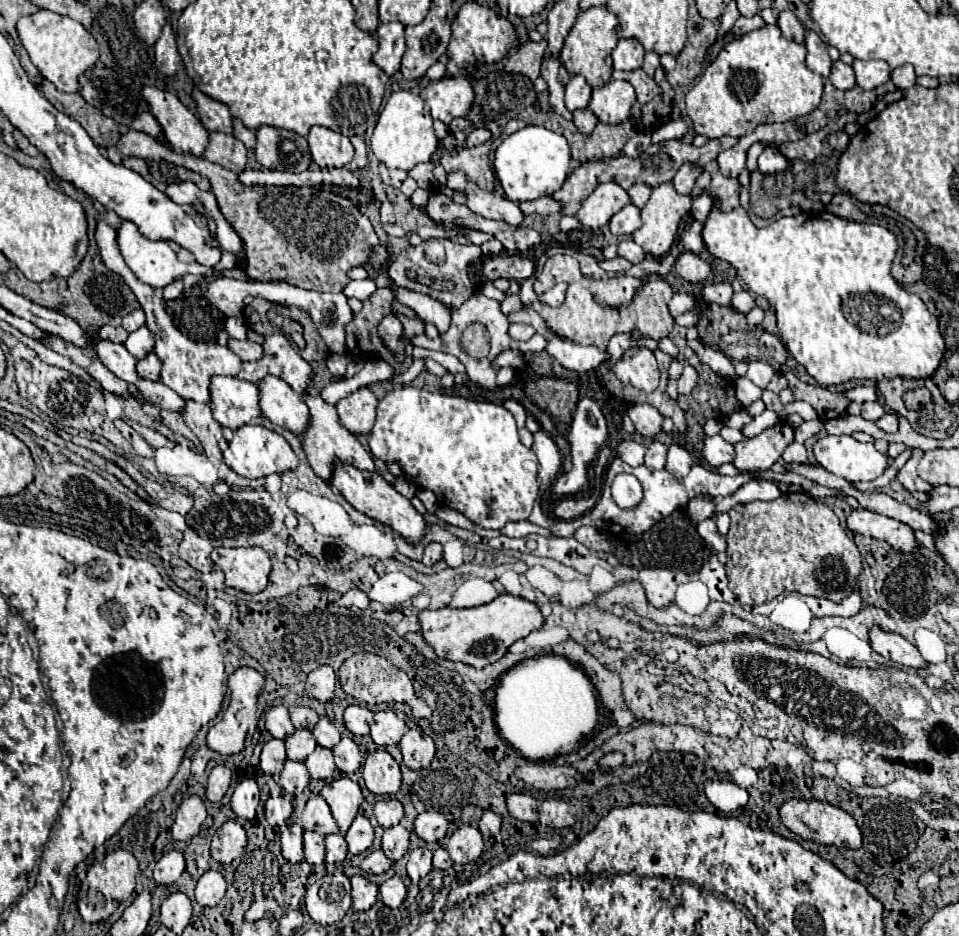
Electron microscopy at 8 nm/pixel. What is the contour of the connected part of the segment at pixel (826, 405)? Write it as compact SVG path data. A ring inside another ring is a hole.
M785 372L785 378L789 382L789 390L793 392L795 400L809 402L817 410L819 418L823 418L823 420L831 420L831 418L843 416L845 408L851 402L843 392L827 390L827 388L813 386L813 384L805 384L793 372Z

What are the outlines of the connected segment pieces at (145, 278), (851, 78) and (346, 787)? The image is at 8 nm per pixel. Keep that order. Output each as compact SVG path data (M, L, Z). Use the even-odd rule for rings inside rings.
M123 220L121 226L119 226L119 230L117 230L117 244L119 244L119 250L121 250L121 254L123 254L125 262L127 262L127 266L133 270L133 274L135 274L141 282L145 282L145 284L149 284L149 286L153 286L153 288L165 288L167 284L173 282L173 278L185 276L185 274L203 275L206 278L227 276L227 278L237 278L237 280L251 280L251 278L245 274L243 268L215 271L213 268L201 264L183 264L183 262L179 262L175 250L169 246L169 242L145 238L145 236L139 232L139 228L137 228L133 222L129 222L129 220Z
M841 60L833 62L831 66L831 74L829 74L829 82L837 88L837 90L851 90L855 86L855 74L853 68L843 64Z
M343 776L343 778L327 782L321 790L321 796L327 800L327 804L333 812L333 818L339 824L339 834L345 834L363 802L359 784L347 776Z

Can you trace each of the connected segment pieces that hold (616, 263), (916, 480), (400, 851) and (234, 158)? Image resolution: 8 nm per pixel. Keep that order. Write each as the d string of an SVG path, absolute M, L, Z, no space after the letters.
M617 256L617 258L613 258L613 260L603 260L603 262L599 262L599 266L601 266L603 270L607 270L607 272L625 272L625 270L629 270L631 262Z
M915 450L913 456L911 456L911 460L909 460L901 470L897 470L897 474L895 474L895 480L897 480L903 488L907 488L909 492L913 492L913 490L929 492L929 490L933 488L931 484L923 482L923 480L917 476L917 462L919 462L919 460L921 460L921 450Z
M399 824L385 830L385 834L383 834L383 850L385 850L385 854L389 854L389 858L393 862L403 858L407 848L409 848L409 830L405 830Z
M209 132L209 144L203 156L205 160L215 162L233 172L243 172L247 162L247 150L243 142L225 132Z

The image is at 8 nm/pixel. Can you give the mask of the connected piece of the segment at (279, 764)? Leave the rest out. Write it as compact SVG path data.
M269 740L265 746L263 746L263 752L261 752L261 764L259 768L265 772L265 774L271 774L271 776L279 776L279 772L283 770L283 764L285 764L285 746L283 746L283 740Z

